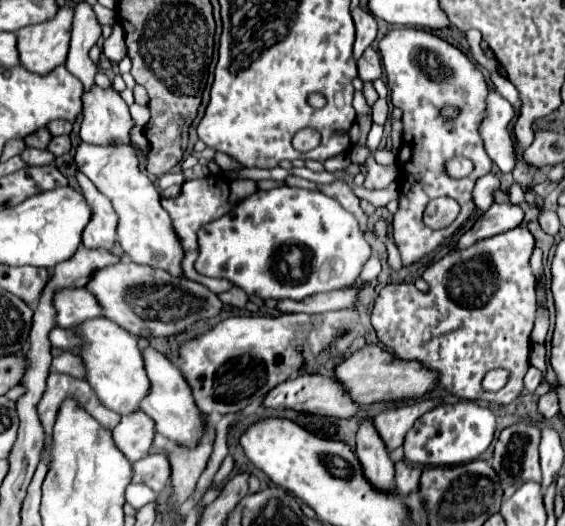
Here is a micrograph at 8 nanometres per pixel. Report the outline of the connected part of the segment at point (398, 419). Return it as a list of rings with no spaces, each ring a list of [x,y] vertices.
[[[416,400],[412,404],[402,404],[398,408],[390,408],[380,412],[378,416],[374,416],[372,424],[376,428],[376,432],[380,434],[380,438],[384,440],[388,452],[392,452],[394,448],[402,446],[406,432],[412,428],[412,424],[428,410],[432,410],[434,406],[438,406],[440,400]]]

